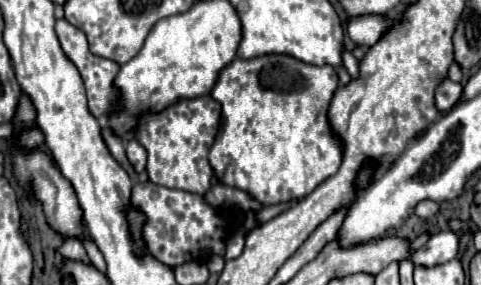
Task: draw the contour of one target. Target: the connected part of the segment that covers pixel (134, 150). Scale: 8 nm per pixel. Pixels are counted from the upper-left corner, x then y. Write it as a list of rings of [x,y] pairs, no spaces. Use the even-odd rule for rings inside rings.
[[[135,138],[127,142],[127,158],[129,158],[129,162],[137,174],[141,174],[145,170],[147,152],[143,152],[143,148],[139,148],[139,144],[135,144]]]

